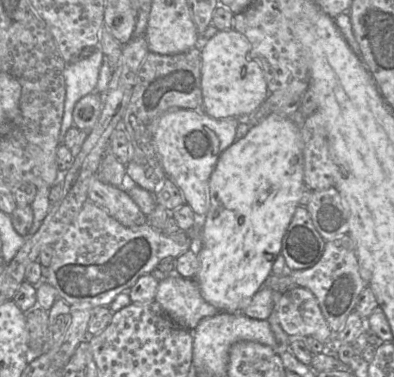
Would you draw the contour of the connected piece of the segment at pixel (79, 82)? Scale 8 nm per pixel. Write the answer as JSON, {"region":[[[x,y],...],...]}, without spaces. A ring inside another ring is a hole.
{"region":[[[97,49],[85,58],[76,58],[73,62],[67,63],[63,71],[66,94],[59,134],[60,144],[63,144],[66,131],[73,125],[72,112],[75,104],[85,95],[96,92],[104,59],[102,51]]]}

